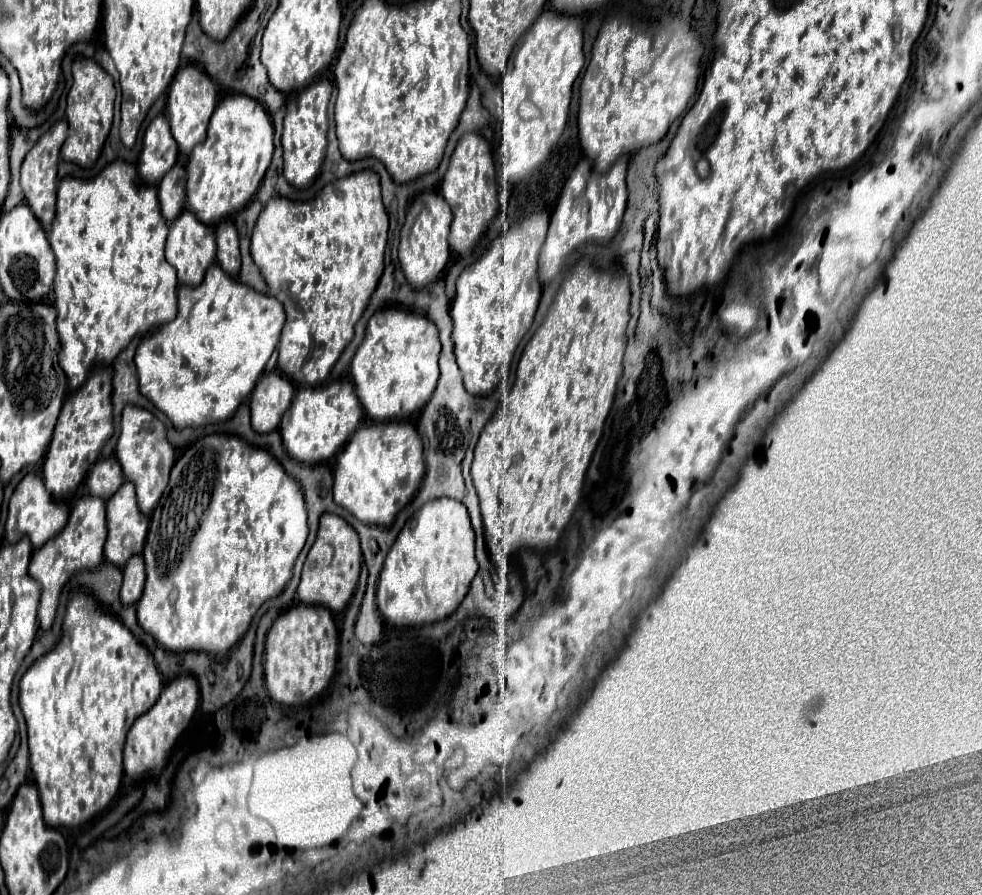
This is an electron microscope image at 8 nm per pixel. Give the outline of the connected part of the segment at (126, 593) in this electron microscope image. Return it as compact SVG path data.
M133 555L127 565L123 567L123 587L121 587L121 601L125 605L137 603L141 597L145 583L145 563L141 555Z

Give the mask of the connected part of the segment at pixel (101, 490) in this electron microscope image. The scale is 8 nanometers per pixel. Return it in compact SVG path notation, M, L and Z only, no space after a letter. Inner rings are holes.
M115 457L99 459L91 467L85 483L87 483L91 495L97 495L101 499L109 499L109 495L113 495L121 487L121 483L123 483L121 465L117 463Z

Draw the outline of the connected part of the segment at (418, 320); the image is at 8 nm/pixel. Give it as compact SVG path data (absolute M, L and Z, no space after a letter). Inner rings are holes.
M387 307L377 311L365 329L365 339L351 361L357 397L373 421L405 421L421 411L439 379L441 343L437 327L425 315Z

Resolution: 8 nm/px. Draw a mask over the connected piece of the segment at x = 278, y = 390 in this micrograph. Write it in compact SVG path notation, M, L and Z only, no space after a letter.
M263 373L255 383L249 405L251 405L251 425L257 433L269 433L277 429L281 415L287 411L293 399L295 387L281 373Z

